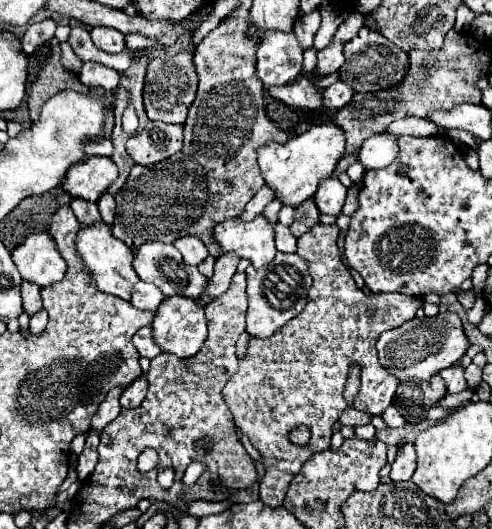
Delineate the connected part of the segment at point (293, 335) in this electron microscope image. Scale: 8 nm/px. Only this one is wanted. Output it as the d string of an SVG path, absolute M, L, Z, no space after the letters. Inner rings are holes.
M317 224L313 226L313 230L309 230L297 240L297 254L307 262L309 274L313 278L313 286L307 290L307 306L303 308L299 316L289 320L271 338L267 340L251 338L247 356L239 360L237 374L223 388L223 398L229 410L233 412L233 418L237 416L235 424L239 426L243 434L249 436L251 444L259 450L263 458L265 476L261 480L259 492L261 492L261 502L271 508L277 508L283 504L289 482L301 470L309 454L323 452L329 448L333 426L345 408L353 406L367 414L381 414L393 402L393 394L399 382L397 378L389 376L383 366L379 366L379 360L375 354L375 342L381 332L399 328L403 322L415 316L417 308L421 308L421 300L403 296L403 294L369 294L369 296L363 294L355 286L355 280L351 278L349 270L343 266L339 258L337 236L339 236L339 228L335 224L331 226ZM353 364L361 366L361 386L353 404L347 404L343 398L343 388L349 378L349 368ZM301 424L307 424L311 428L309 446L295 446L289 442L289 432Z

